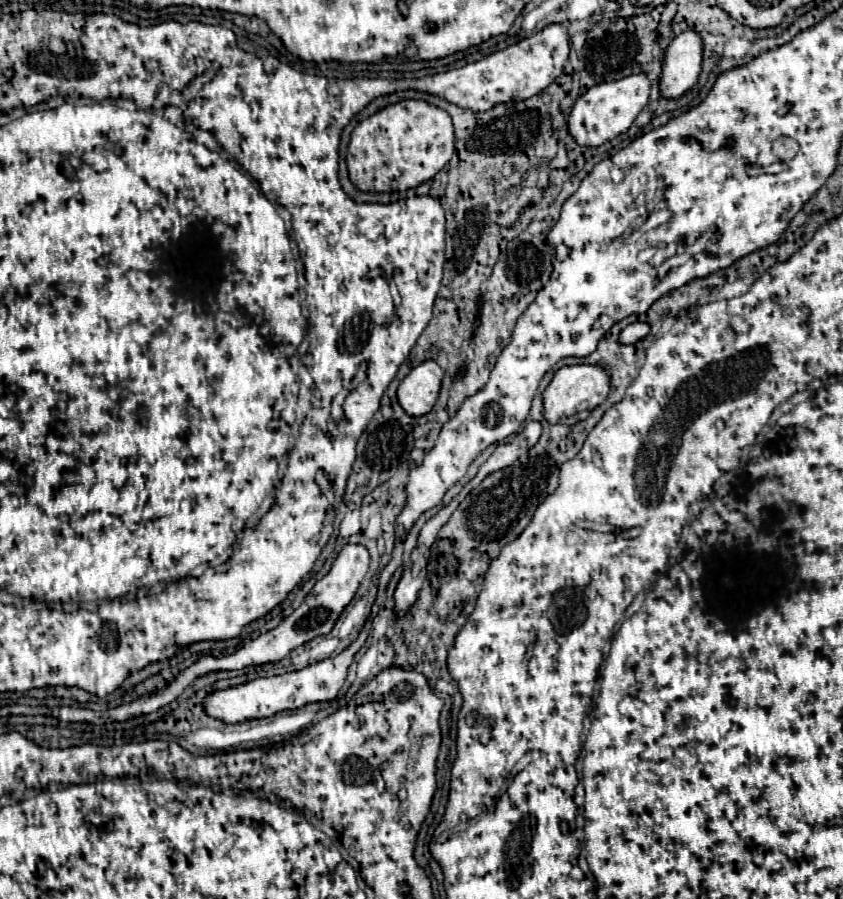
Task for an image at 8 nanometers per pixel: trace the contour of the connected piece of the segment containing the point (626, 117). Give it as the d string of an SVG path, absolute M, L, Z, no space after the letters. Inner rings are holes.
M643 73L629 75L619 81L611 81L609 85L603 83L603 85L591 87L583 97L575 101L571 109L569 133L579 145L587 145L587 147L599 147L615 139L617 135L625 133L633 125L637 115L643 111L643 107L649 101L649 89L651 89L649 79Z

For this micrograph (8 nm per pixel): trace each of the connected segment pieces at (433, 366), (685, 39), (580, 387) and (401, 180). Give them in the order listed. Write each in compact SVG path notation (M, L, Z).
M423 361L413 367L397 389L397 399L405 413L413 417L427 415L437 401L441 379L443 369L435 361Z
M687 29L673 37L665 49L663 71L659 77L659 93L667 99L679 99L691 91L701 75L703 41L697 31Z
M573 365L573 367L561 367L549 387L543 391L543 417L555 425L575 425L589 417L589 413L605 401L609 393L609 377L607 373L597 365Z
M401 101L361 121L347 149L351 183L365 193L407 191L433 179L453 155L451 117L425 101Z

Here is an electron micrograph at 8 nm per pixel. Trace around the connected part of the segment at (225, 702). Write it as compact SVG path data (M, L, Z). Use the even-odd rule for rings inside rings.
M359 633L359 637L339 655L307 665L301 671L291 671L291 673L283 673L275 677L259 677L259 679L253 679L253 681L247 681L247 683L241 683L241 685L223 689L223 691L213 691L203 699L203 711L209 717L215 717L223 723L241 723L245 719L271 717L279 711L297 709L307 703L335 699L347 679L347 669L353 663L355 653L365 645L365 639L367 639L367 633Z

